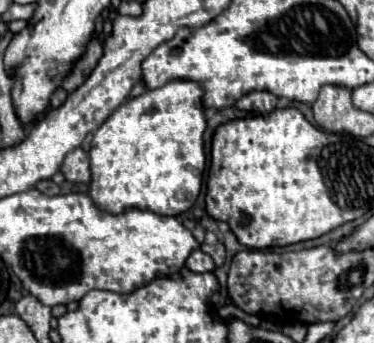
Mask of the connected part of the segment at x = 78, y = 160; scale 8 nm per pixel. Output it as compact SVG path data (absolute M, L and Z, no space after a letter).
M77 148L65 156L65 162L61 166L61 172L71 182L85 182L91 180L91 168L89 168L89 156L83 148Z

